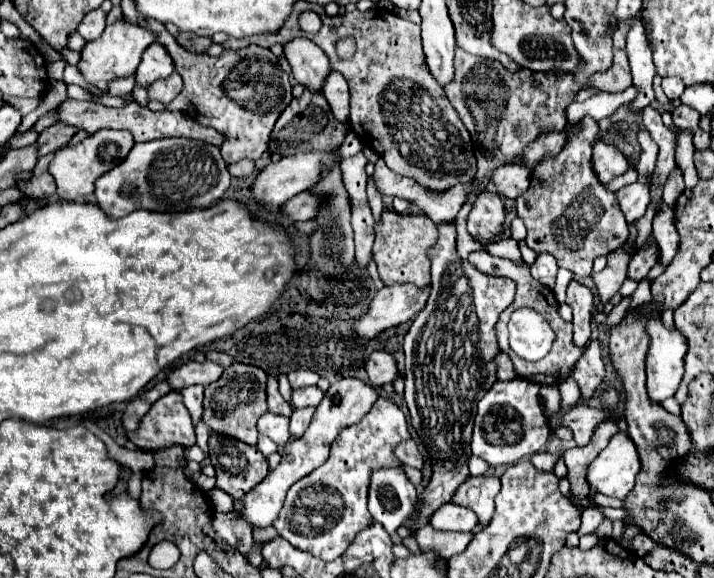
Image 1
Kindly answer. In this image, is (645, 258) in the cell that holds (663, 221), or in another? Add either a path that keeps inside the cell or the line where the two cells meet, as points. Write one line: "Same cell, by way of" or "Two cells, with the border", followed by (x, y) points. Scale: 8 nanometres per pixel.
Two cells, with the border (647, 278), (649, 271), (657, 265), (661, 256), (661, 250), (657, 245), (657, 241), (654, 240)

